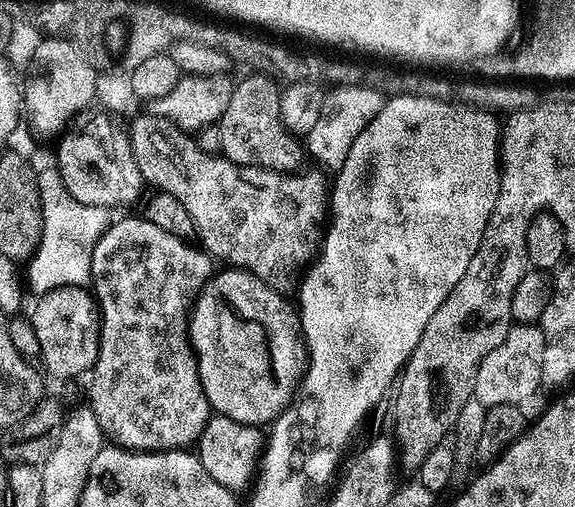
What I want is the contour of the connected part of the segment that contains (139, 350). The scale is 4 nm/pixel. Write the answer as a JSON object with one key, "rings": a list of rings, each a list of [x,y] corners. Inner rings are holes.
{"rings":[[[141,215],[130,216],[127,220],[115,219],[107,228],[105,234],[96,242],[92,250],[92,262],[90,263],[90,284],[92,295],[98,305],[100,323],[98,325],[98,357],[92,371],[89,373],[90,399],[88,405],[96,416],[103,437],[111,445],[127,449],[131,452],[161,452],[163,450],[186,450],[197,441],[198,435],[209,422],[212,409],[208,398],[202,389],[198,374],[198,360],[195,359],[193,349],[188,337],[188,309],[199,288],[206,283],[208,277],[215,271],[216,264],[209,252],[201,247],[190,245],[189,239],[168,234],[168,230],[160,230],[160,226],[152,226]]]}

